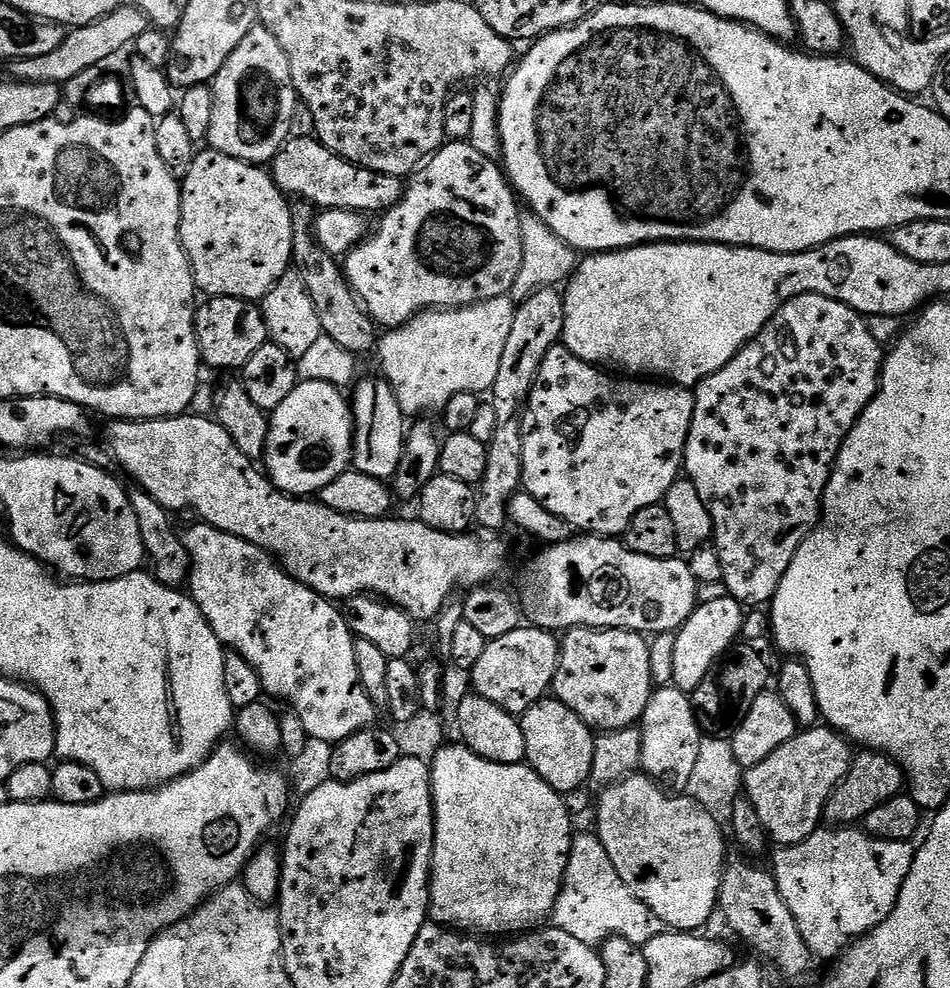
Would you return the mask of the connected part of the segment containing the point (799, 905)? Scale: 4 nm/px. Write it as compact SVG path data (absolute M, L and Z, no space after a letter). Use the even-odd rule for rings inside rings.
M821 826L817 828L813 836L806 838L800 844L780 846L775 850L777 852L772 856L770 871L776 877L778 890L786 902L786 906L790 906L790 914L794 914L794 922L798 922L798 930L802 934L806 946L812 951L813 957L820 959L821 956L822 959L828 960L827 962L835 961L843 956L860 937L868 935L892 913L898 902L898 894L902 890L902 882L906 882L906 874L910 874L910 866L914 855L914 848L911 843L902 840L881 840L879 836L870 835L860 826Z

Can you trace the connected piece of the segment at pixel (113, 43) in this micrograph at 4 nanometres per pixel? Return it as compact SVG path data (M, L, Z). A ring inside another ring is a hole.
M121 6L114 9L109 16L104 16L93 24L71 29L65 35L62 46L58 46L58 50L52 51L51 54L42 54L39 58L11 61L7 65L7 75L14 80L46 82L62 86L66 82L70 82L70 78L82 74L82 70L103 65L105 63L103 60L118 55L123 48L131 49L136 43L138 34L142 34L149 27L148 17L139 8Z

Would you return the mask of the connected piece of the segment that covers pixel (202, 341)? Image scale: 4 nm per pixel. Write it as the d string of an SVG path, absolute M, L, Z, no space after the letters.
M213 296L197 307L196 337L200 347L200 359L207 367L209 364L212 368L236 370L244 369L246 362L254 358L254 350L270 340L263 311L255 303L229 296Z

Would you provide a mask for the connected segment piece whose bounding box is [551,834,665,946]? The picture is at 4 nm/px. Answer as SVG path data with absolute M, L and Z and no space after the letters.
M595 834L577 835L573 839L564 885L560 887L551 919L555 927L566 930L566 934L578 938L578 942L593 946L603 944L612 936L643 946L650 942L650 938L665 931L658 914L654 914L642 898L634 898L634 890L622 882L618 870L614 870L614 862L610 862L610 854L606 854L606 846L602 846L599 836Z

